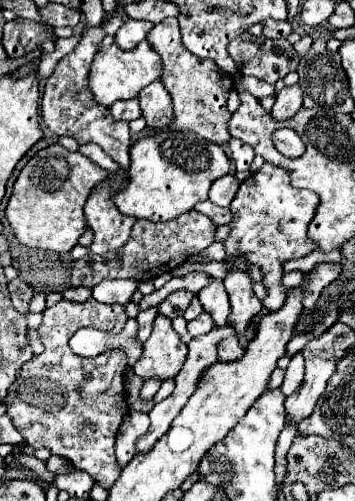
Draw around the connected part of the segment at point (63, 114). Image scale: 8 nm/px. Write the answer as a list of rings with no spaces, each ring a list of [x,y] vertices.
[[[104,22],[94,28],[86,28],[78,46],[64,56],[52,76],[46,80],[46,88],[42,94],[42,120],[44,124],[58,136],[72,136],[78,144],[94,142],[98,144],[106,154],[110,154],[115,162],[122,168],[129,168],[129,149],[131,137],[128,122],[116,122],[106,106],[100,106],[94,102],[92,92],[88,88],[88,72],[90,64],[94,60],[94,54],[98,52],[98,44],[106,36]]]

